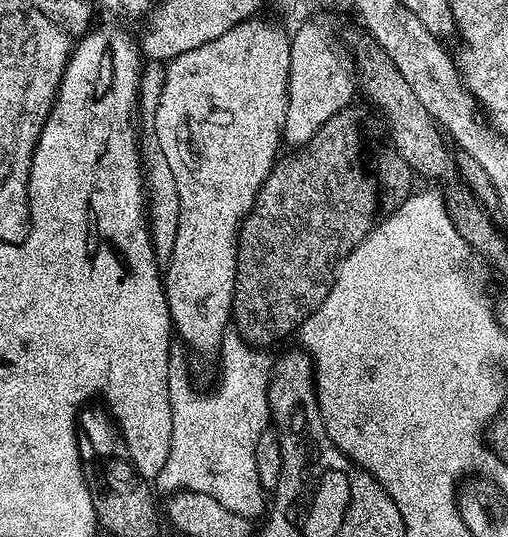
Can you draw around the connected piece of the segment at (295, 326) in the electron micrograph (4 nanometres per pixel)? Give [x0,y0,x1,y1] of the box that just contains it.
[231,103,413,347]

